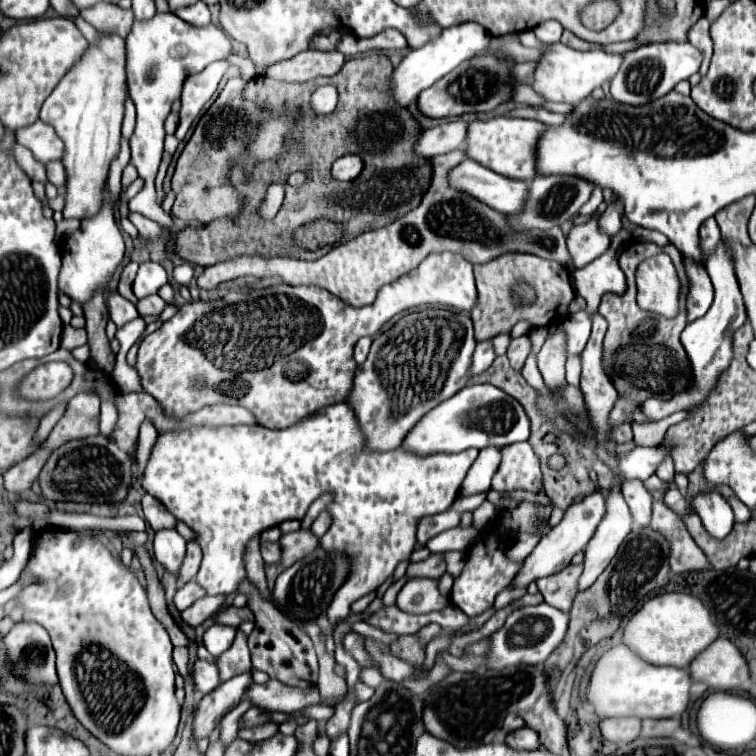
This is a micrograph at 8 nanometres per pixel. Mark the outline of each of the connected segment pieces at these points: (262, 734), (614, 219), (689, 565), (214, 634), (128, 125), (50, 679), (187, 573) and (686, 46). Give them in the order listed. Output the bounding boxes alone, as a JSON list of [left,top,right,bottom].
[[237,722,279,742],[599,200,623,236],[651,504,709,574],[203,624,237,658],[123,96,135,138],[3,622,57,688],[179,540,201,584],[611,42,703,106]]

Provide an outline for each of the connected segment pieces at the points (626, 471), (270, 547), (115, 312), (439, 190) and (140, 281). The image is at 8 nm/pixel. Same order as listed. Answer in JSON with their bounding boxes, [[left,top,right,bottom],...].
[[617,444,669,480],[261,542,281,564],[109,292,139,328],[197,150,571,308],[133,262,167,298]]

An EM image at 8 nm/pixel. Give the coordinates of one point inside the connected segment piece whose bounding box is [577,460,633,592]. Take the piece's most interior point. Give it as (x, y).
(600, 551)

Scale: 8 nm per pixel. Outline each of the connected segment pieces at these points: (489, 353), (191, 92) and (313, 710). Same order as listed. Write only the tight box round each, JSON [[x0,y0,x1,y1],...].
[[471,340,495,376],[175,60,227,140],[301,706,335,722]]

